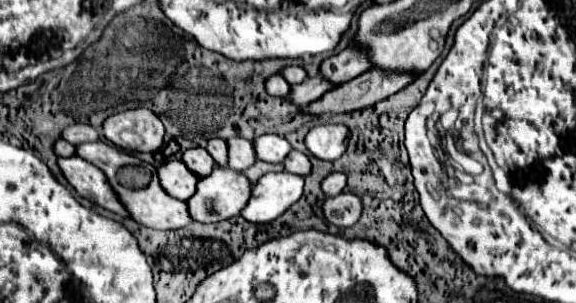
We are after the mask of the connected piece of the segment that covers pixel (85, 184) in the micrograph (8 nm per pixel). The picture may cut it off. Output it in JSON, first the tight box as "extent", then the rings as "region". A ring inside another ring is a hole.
{"extent":[57,157,129,217],"region":[[[59,157],[57,165],[67,179],[67,183],[85,199],[101,205],[107,211],[113,211],[121,217],[129,217],[125,209],[119,207],[117,197],[113,197],[113,189],[109,189],[109,183],[105,181],[105,175],[95,165],[89,165],[87,161],[79,161],[79,157]]]}

